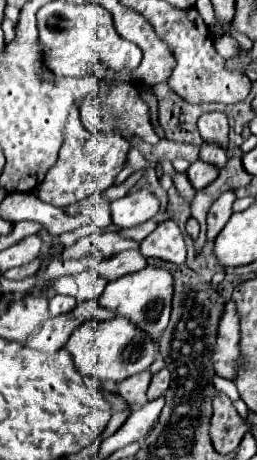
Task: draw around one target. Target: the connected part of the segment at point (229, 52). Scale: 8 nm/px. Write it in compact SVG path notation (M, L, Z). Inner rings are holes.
M220 36L220 38L216 40L216 50L218 50L226 60L240 56L238 42L236 42L234 38L230 38L230 36Z

